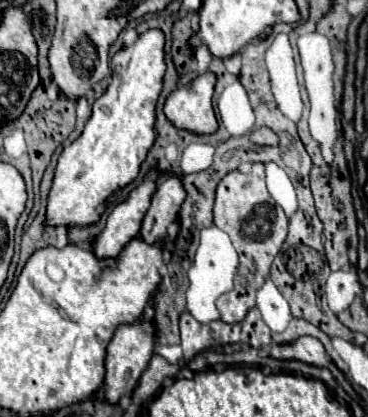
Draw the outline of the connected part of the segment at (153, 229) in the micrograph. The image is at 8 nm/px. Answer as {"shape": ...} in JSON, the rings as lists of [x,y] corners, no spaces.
{"shape":[[[165,173],[159,181],[159,187],[151,199],[151,207],[141,225],[141,237],[147,243],[155,243],[167,235],[167,225],[177,219],[179,207],[185,201],[187,193],[183,189],[183,181],[179,175]]]}

